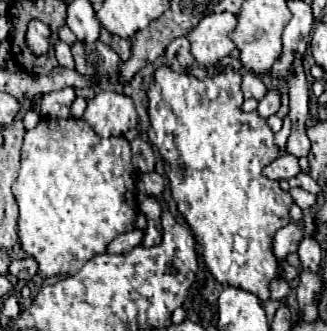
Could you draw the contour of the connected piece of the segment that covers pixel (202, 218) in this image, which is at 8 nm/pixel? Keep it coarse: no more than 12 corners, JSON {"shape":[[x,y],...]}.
{"shape":[[170,66],[148,138],[212,276],[266,302],[292,196],[232,68]]}

